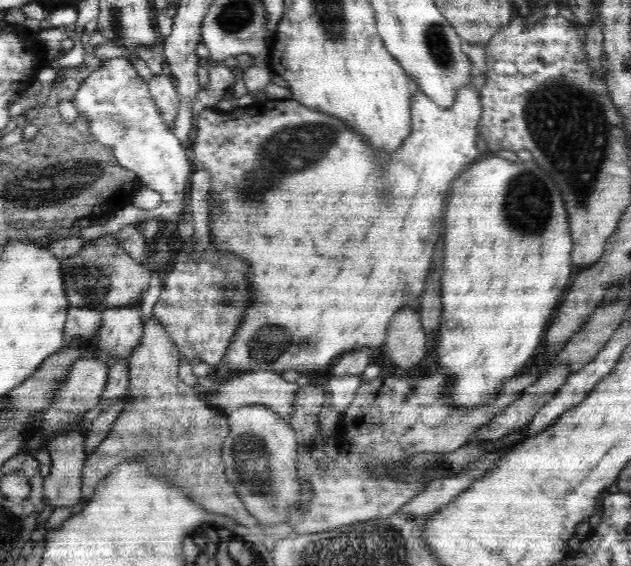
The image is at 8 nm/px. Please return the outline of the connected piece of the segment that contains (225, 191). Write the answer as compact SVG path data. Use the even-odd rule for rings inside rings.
M469 83L467 87L461 87L457 91L453 107L443 109L435 105L420 89L414 90L411 97L411 124L413 131L401 145L401 149L385 155L382 151L375 151L368 146L366 137L355 133L344 121L309 109L301 105L297 100L265 99L256 101L247 112L242 108L232 112L219 112L213 107L205 108L195 115L195 139L191 143L190 156L194 170L206 169L211 176L210 197L212 198L212 212L210 213L210 228L214 235L214 245L222 255L237 255L243 257L251 269L251 293L253 301L245 311L243 323L235 331L233 339L225 352L222 362L229 369L237 373L251 371L274 371L281 374L283 371L298 371L307 373L318 369L331 369L333 361L341 355L347 354L353 349L376 348L386 341L386 333L389 321L395 311L399 311L403 305L417 305L417 297L423 293L423 287L427 281L431 265L431 257L435 253L435 245L439 241L439 235L443 234L444 210L446 201L452 193L451 185L456 177L463 173L467 167L475 161L479 155L477 150L477 123L482 113L479 104L480 93ZM315 195L315 211L307 211L307 203L313 203Z

